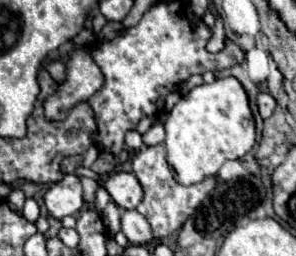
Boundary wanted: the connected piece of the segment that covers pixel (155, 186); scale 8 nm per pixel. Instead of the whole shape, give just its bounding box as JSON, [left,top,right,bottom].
[133,145,215,239]

